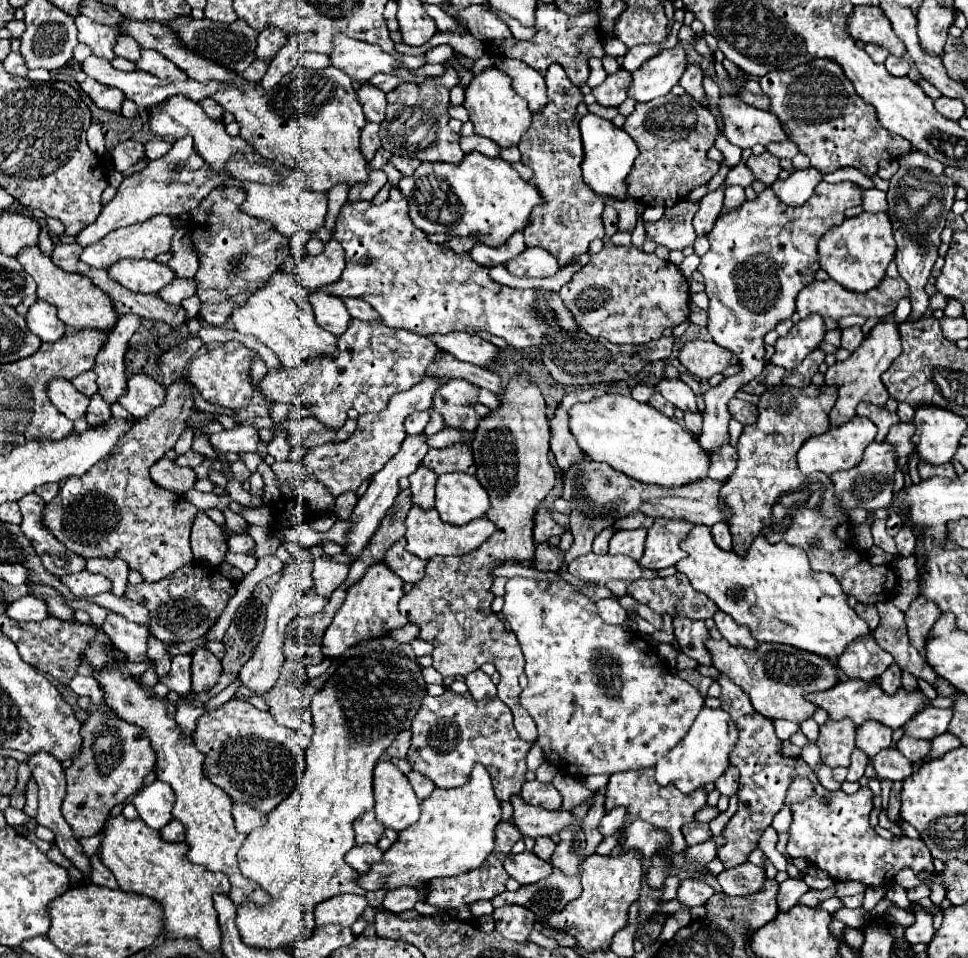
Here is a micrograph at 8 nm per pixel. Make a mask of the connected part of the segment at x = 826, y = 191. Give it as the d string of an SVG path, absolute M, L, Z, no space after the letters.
M820 181L814 187L812 197L800 205L800 207L790 207L778 199L778 195L772 191L772 187L766 187L762 193L756 195L754 201L744 201L736 211L718 217L714 229L708 233L710 241L710 251L700 259L698 271L704 275L704 285L706 285L706 295L710 299L708 307L708 333L712 335L712 341L716 345L730 349L738 359L740 359L740 371L736 375L724 377L724 381L718 387L712 387L704 393L704 427L698 437L700 447L708 453L716 453L724 443L730 441L728 435L728 401L740 391L742 385L758 377L766 365L764 359L764 335L772 331L780 321L790 319L792 313L796 311L794 301L798 291L814 281L816 271L820 269L818 265L818 241L820 237L834 225L840 225L844 221L844 211L848 207L860 205L862 203L862 187L854 183L836 183L830 185L826 181Z

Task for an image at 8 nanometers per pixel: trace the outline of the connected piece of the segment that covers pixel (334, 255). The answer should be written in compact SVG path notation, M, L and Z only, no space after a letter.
M330 239L320 255L304 255L295 265L293 275L300 285L306 287L306 291L314 291L318 287L336 283L342 275L344 263L346 261L342 247L334 239Z

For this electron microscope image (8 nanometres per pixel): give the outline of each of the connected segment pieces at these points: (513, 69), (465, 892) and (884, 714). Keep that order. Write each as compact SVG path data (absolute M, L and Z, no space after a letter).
M504 57L496 61L496 69L500 69L512 79L514 91L528 101L528 107L532 113L540 113L546 107L548 103L546 83L544 83L544 77L536 69L516 59L504 59Z
M500 823L496 827L496 845L494 845L494 851L488 855L488 859L484 859L484 863L474 869L474 871L466 871L462 875L456 875L456 877L440 877L440 879L432 879L432 883L428 883L428 895L426 895L426 901L434 907L442 907L442 909L458 909L460 905L470 905L470 903L476 903L480 899L492 899L496 897L498 893L506 891L504 887L504 881L508 879L508 873L504 869L504 859L508 857L512 845L522 839L520 831L516 831L516 827L512 827L510 823Z
M846 679L846 681L838 681L832 689L828 691L818 691L818 693L808 693L806 699L810 703L814 703L816 707L822 707L830 719L844 719L850 717L856 727L862 725L868 719L874 719L878 723L884 723L890 729L898 729L902 727L906 721L910 721L910 717L922 709L926 695L922 691L912 691L906 693L904 689L900 689L896 695L886 695L880 685L876 683L866 683L866 681L856 681L856 679Z

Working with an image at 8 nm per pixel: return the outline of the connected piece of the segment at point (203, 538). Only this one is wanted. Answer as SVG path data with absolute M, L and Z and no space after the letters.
M200 509L192 523L192 553L198 563L220 565L228 551L224 533L220 527Z

